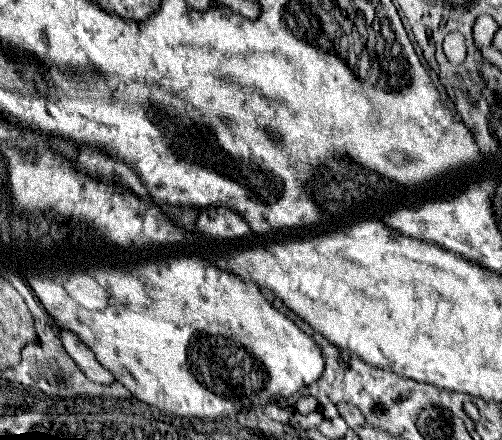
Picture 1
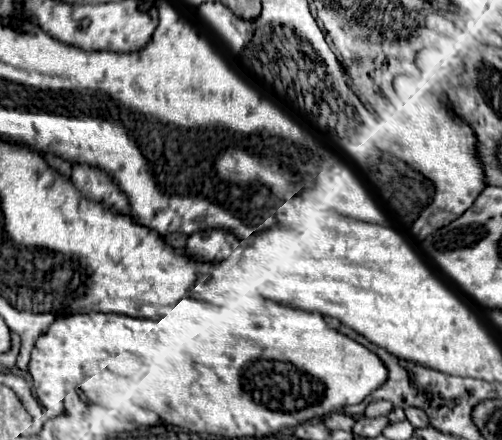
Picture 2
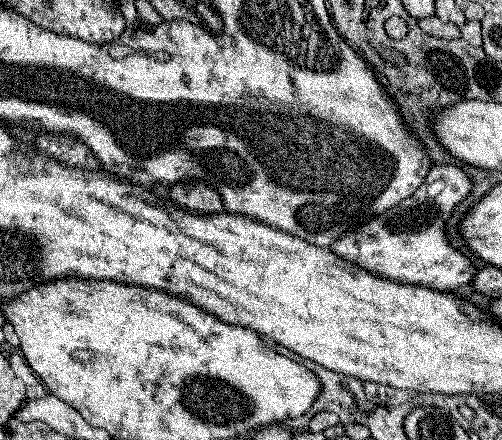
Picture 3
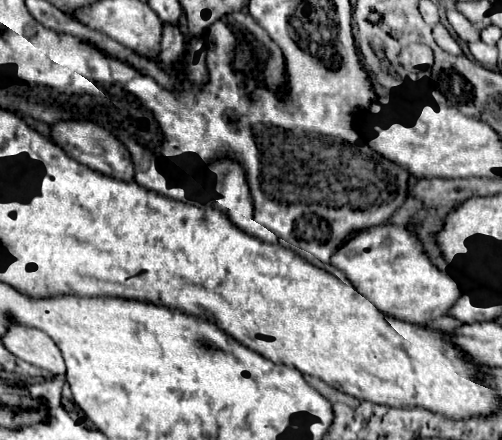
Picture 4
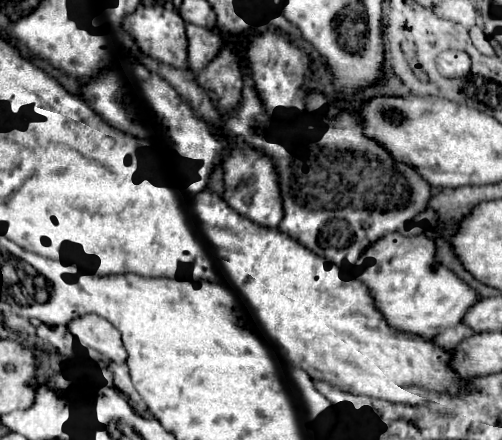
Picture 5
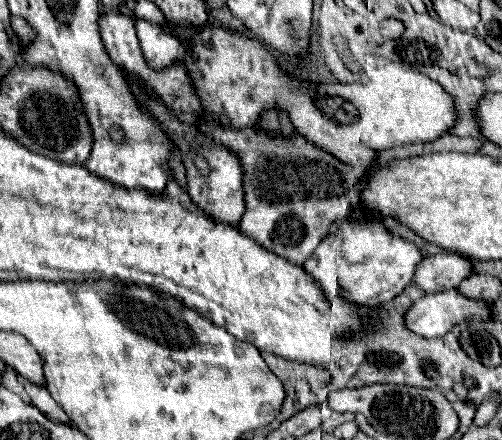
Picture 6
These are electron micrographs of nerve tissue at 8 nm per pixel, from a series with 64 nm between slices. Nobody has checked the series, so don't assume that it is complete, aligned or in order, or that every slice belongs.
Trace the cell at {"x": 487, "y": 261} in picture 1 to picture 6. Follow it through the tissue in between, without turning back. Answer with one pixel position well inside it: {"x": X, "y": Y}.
{"x": 373, "y": 266}

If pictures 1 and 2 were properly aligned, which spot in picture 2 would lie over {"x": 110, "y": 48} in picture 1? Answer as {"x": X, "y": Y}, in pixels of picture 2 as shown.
{"x": 98, "y": 76}

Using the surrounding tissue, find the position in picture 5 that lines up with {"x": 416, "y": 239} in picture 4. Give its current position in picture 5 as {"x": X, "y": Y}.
{"x": 448, "y": 245}

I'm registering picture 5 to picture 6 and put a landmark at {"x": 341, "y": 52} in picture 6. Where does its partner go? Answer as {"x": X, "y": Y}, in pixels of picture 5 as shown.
{"x": 399, "y": 57}

